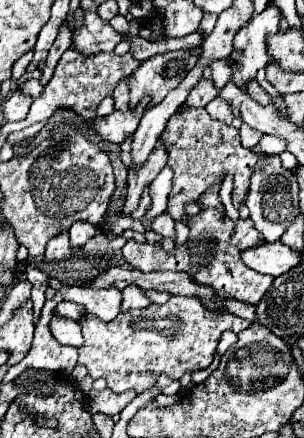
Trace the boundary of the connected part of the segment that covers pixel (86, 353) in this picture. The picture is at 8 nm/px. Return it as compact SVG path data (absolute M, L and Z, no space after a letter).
M173 296L167 304L151 304L141 312L143 314L135 316L135 320L129 312L121 312L111 322L103 322L93 314L85 314L79 320L85 342L79 346L77 364L83 364L93 380L105 378L113 392L133 388L141 394L149 390L163 372L171 374L171 378L181 378L187 370L203 370L213 362L213 352L225 330L241 332L251 324L227 312L209 312L197 298L189 296Z

